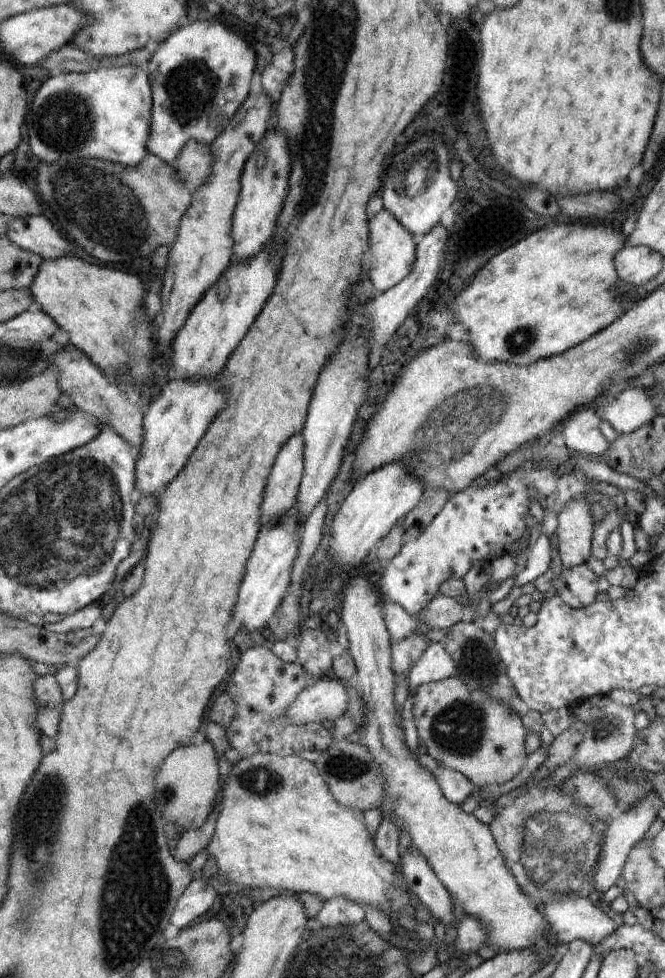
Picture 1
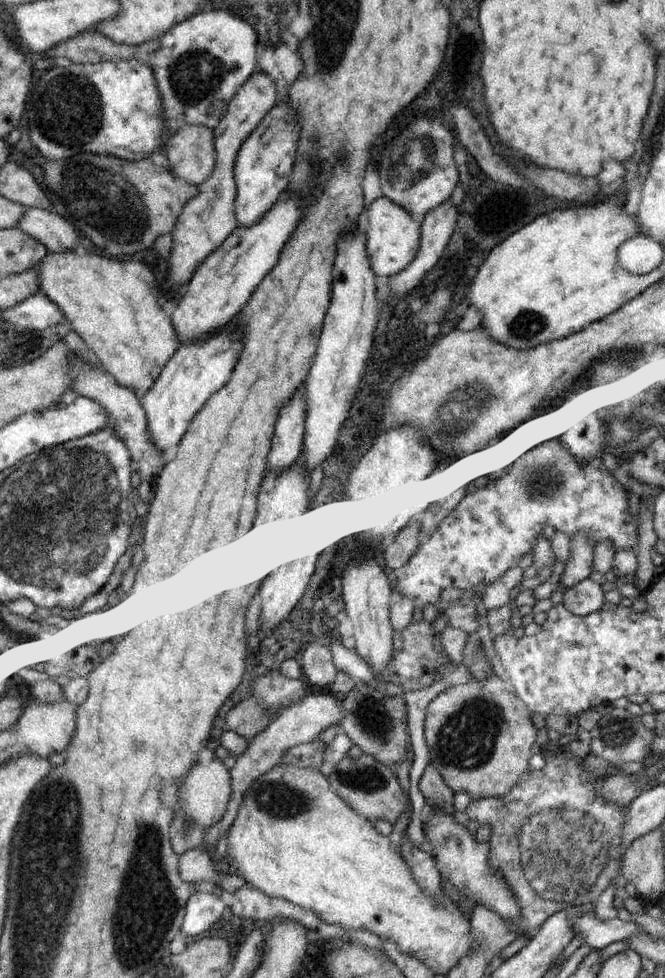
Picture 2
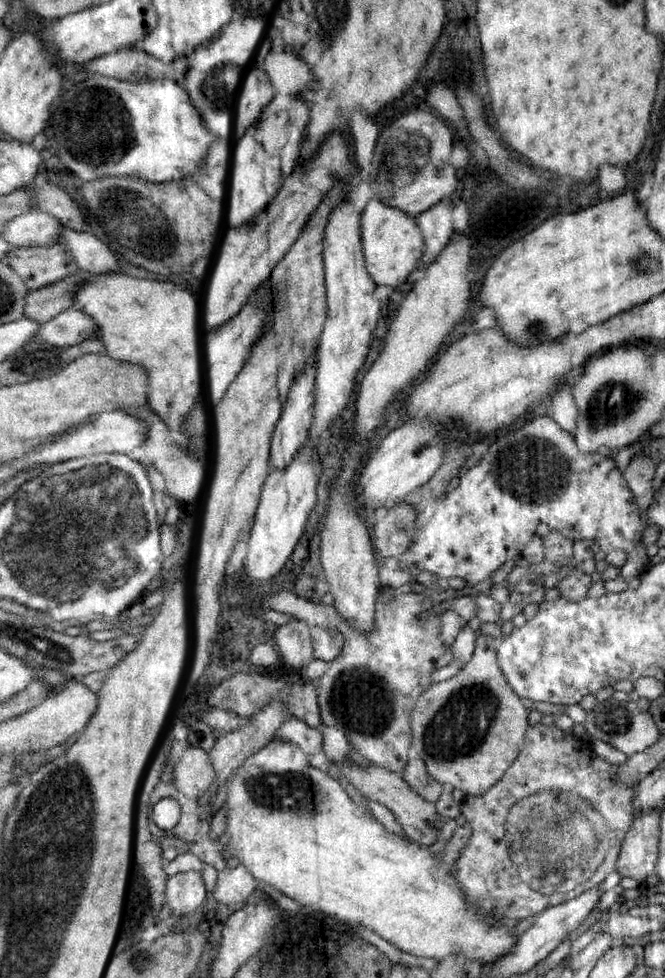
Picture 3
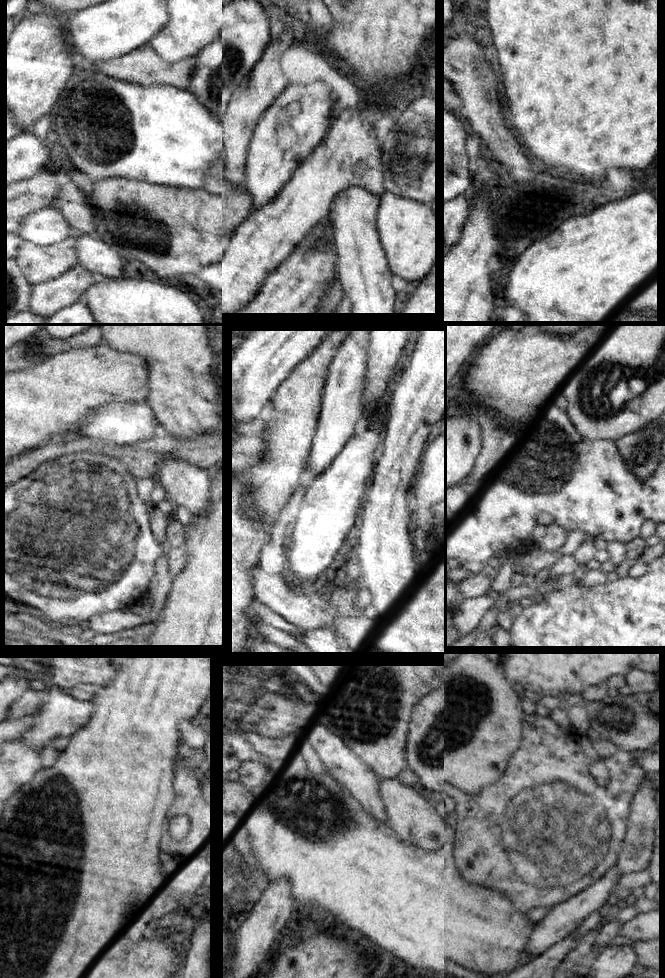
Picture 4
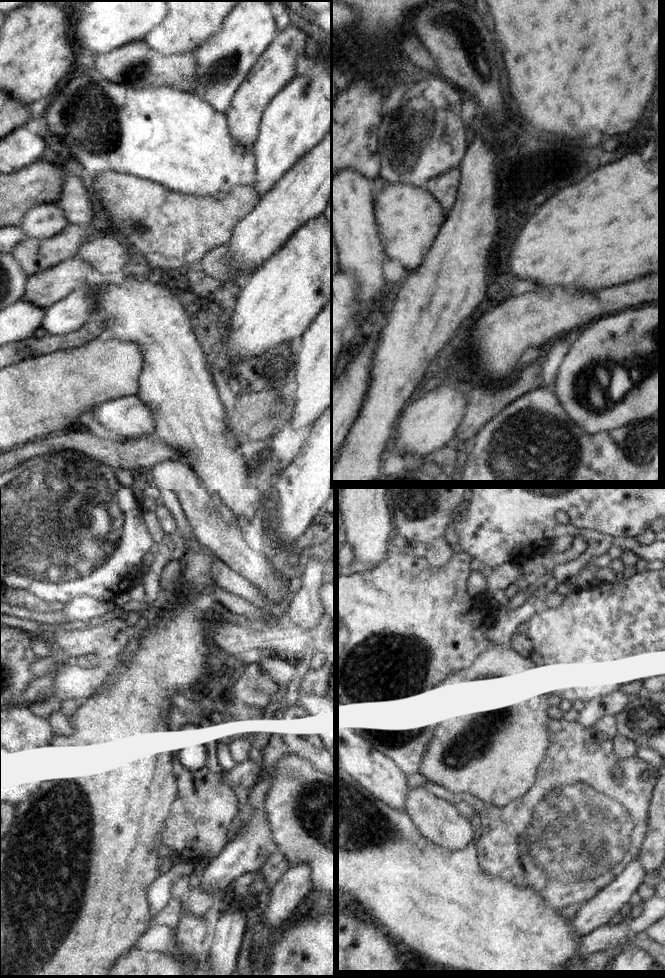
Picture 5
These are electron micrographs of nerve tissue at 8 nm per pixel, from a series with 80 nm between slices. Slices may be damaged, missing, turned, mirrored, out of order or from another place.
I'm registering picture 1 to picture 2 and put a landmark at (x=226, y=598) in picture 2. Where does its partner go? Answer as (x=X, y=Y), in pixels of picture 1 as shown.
(x=218, y=580)

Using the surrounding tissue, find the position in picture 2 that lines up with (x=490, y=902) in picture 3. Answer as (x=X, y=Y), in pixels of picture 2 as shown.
(x=502, y=913)

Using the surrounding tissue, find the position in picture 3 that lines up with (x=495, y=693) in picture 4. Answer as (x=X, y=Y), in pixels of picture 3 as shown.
(x=505, y=700)

